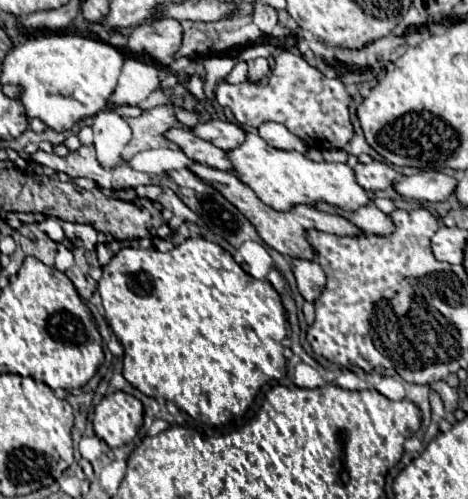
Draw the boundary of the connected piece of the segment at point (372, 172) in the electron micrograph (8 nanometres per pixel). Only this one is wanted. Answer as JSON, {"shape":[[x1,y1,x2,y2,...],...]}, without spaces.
{"shape":[[356,163,354,167,356,171,356,181,360,183,360,187,368,189,368,191,378,191,378,189,388,189,394,185,394,181,400,177,390,165,386,163,370,163,370,165,364,165,364,163]]}

